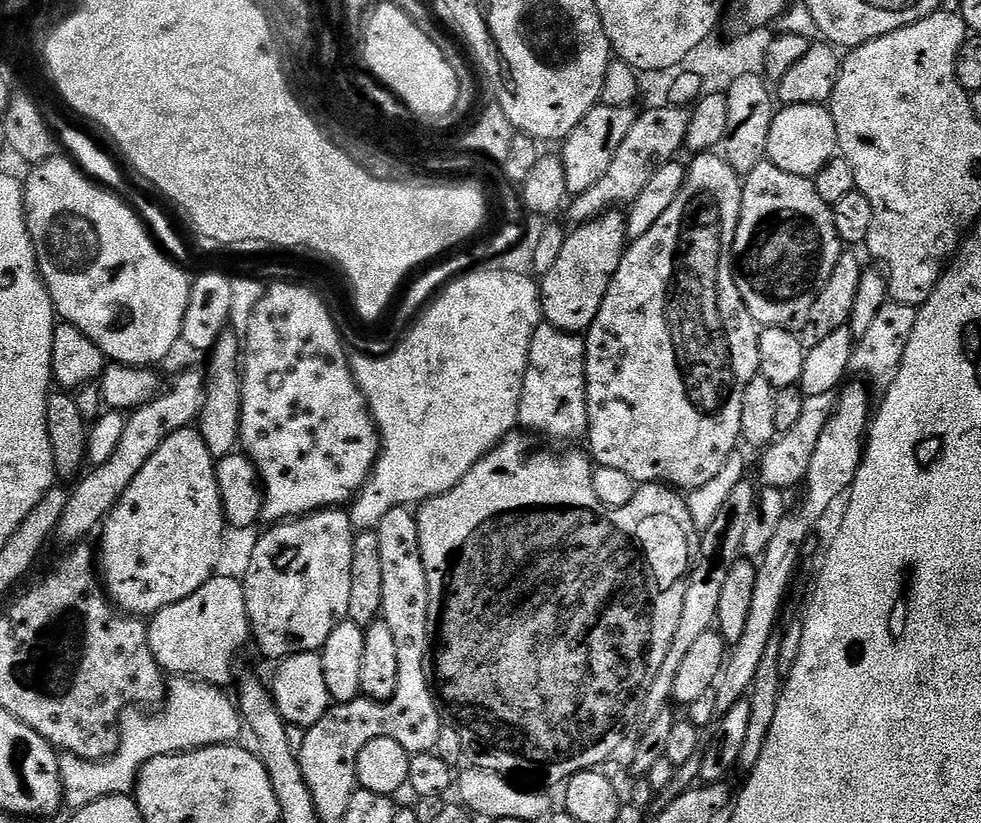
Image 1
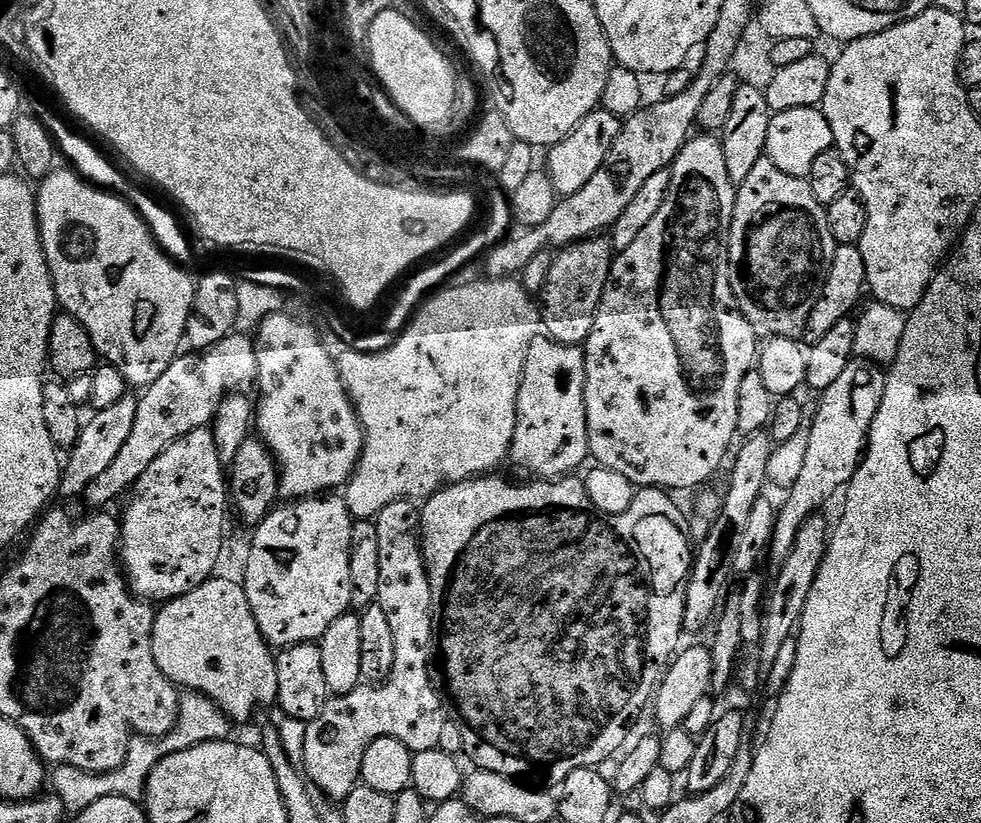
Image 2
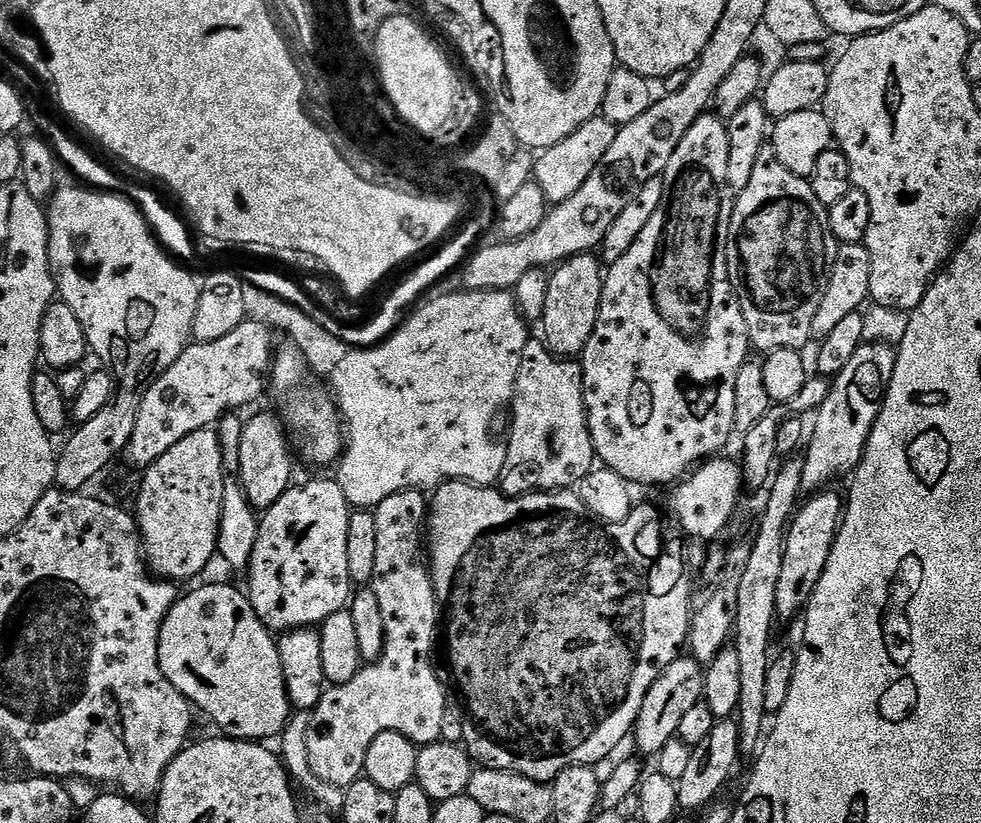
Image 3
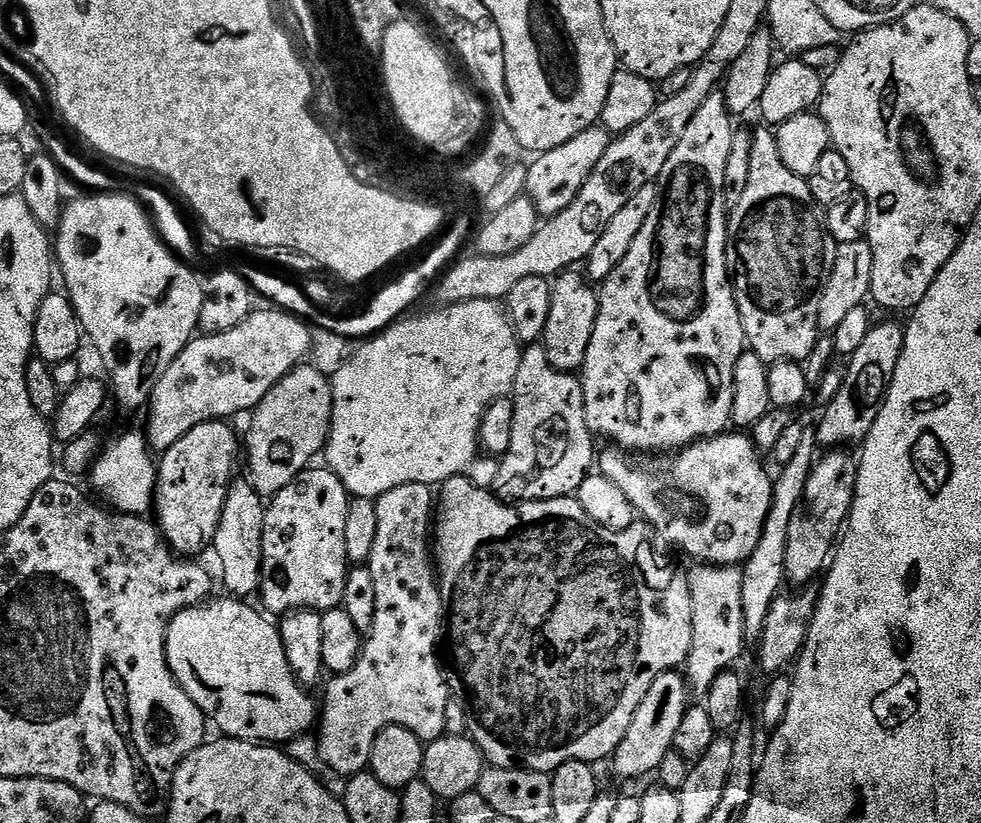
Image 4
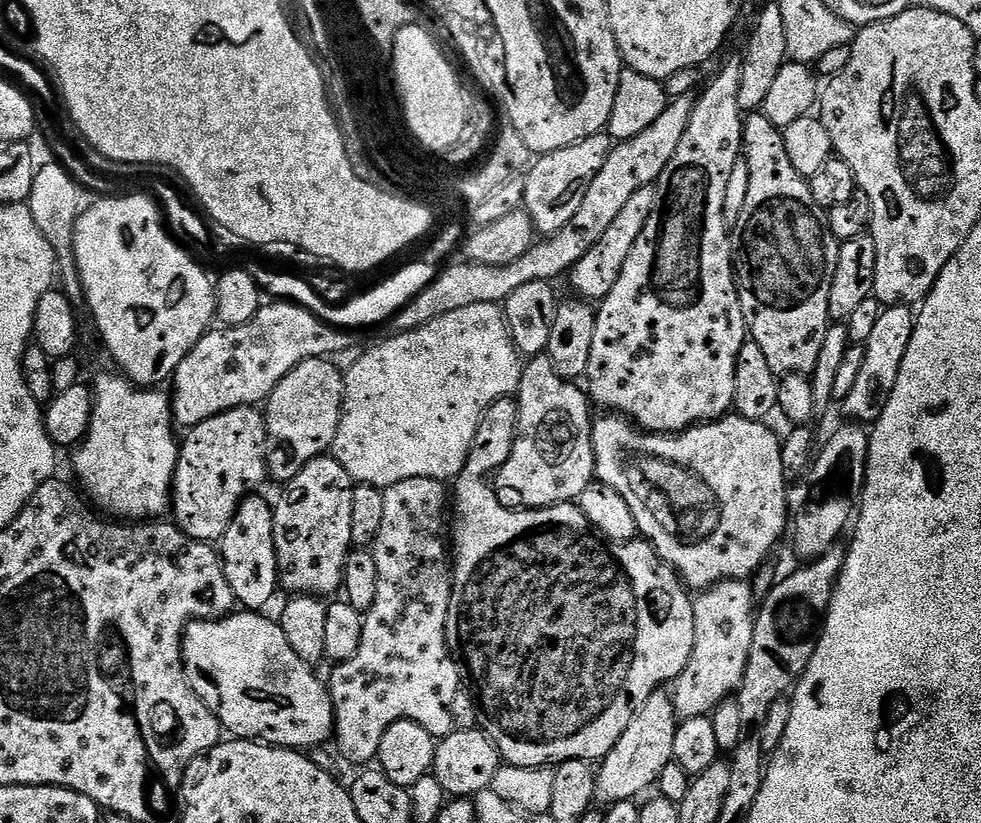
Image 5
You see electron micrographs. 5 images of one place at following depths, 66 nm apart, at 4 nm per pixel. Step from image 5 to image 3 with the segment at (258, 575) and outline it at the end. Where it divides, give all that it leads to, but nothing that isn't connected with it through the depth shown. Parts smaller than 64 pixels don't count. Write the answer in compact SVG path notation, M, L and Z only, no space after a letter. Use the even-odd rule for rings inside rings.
M227 413L218 422L217 436L223 452L223 510L220 515L219 542L217 553L232 567L245 569L252 558L255 542L257 542L259 530L259 515L249 499L246 498L245 488L240 478L241 466L239 465L239 447L241 446L244 420L237 413Z

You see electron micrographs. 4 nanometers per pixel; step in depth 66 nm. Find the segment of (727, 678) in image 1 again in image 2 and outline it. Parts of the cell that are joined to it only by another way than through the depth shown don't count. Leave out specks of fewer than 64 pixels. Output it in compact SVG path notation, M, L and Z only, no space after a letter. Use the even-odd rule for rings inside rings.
M854 358L851 362L846 366L846 370L842 370L842 374L836 381L834 382L834 386L830 386L823 394L819 397L820 406L816 410L816 417L811 417L810 427L809 427L809 445L807 447L807 455L806 462L803 463L803 469L799 472L799 477L796 482L794 482L792 488L787 489L786 495L788 496L784 500L784 505L779 505L778 511L774 516L774 523L772 526L772 538L770 541L770 560L772 556L772 560L774 562L773 565L779 566L783 564L786 558L790 558L790 550L794 550L794 538L798 538L798 530L802 530L802 526L806 526L806 522L812 516L817 515L821 511L820 507L823 506L824 503L827 502L831 496L839 497L841 493L845 491L848 487L848 483L854 478L854 474L858 470L858 466L860 465L861 460L864 459L864 454L868 446L868 435L870 434L870 430L872 429L872 423L874 422L874 418L878 414L878 406L882 402L882 394L886 390L886 386L888 385L888 377L886 375L885 369L881 367L879 364L873 363L872 360L862 360L859 358Z

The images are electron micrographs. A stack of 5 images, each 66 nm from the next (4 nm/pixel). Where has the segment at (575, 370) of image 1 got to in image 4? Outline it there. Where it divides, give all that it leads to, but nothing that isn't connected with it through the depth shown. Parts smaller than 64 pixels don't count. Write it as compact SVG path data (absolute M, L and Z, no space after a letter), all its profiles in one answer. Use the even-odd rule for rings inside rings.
M543 343L527 345L520 353L518 378L510 393L512 400L512 437L508 440L508 453L499 461L500 469L494 492L505 502L529 500L553 500L563 496L575 496L584 479L593 471L597 449L592 449L594 434L586 422L584 395L579 375L558 370L548 357Z

